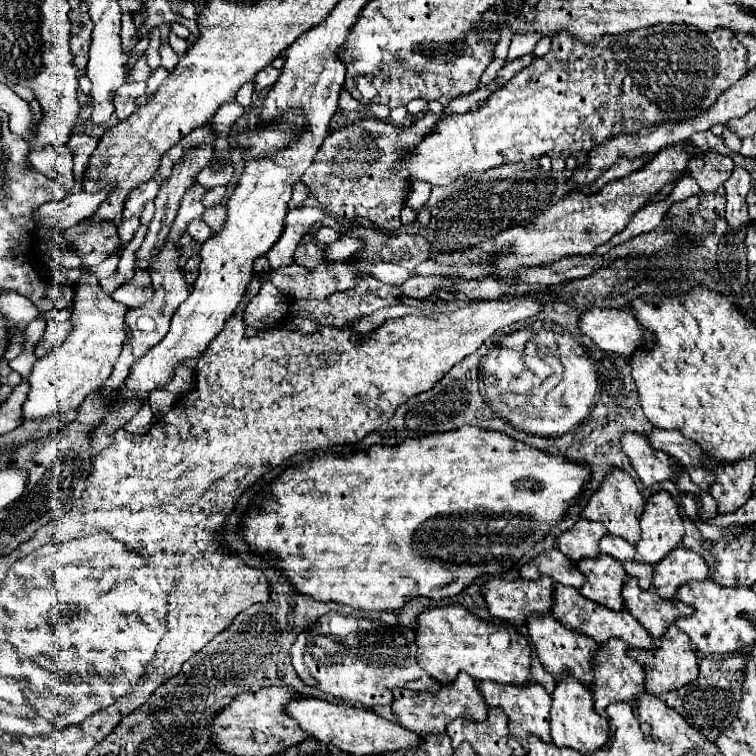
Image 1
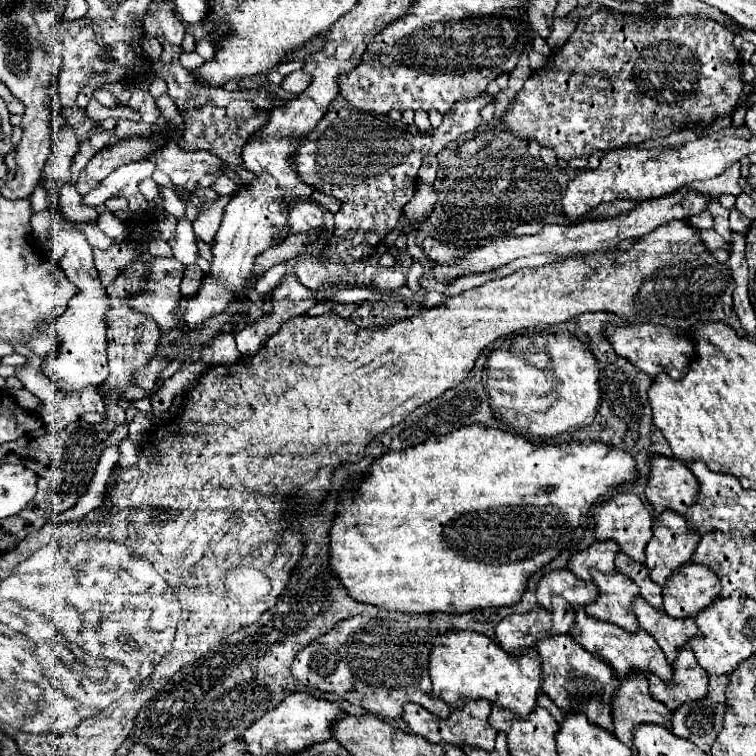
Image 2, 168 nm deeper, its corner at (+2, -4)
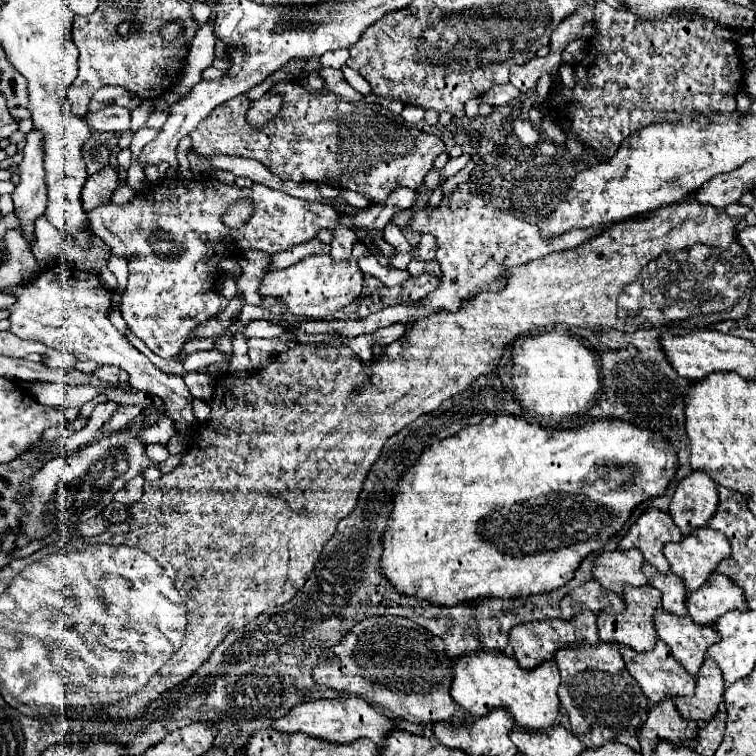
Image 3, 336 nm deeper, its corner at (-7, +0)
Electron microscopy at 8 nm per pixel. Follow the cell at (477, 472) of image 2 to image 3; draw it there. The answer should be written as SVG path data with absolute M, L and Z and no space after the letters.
M487 416L481 424L463 428L459 434L435 442L433 448L421 452L421 460L417 460L413 468L403 472L401 476L403 490L397 492L393 498L393 512L387 520L387 530L383 532L381 540L383 556L379 560L379 572L393 584L393 588L405 592L405 596L417 596L417 600L427 600L431 604L443 604L443 606L477 602L483 598L509 600L509 598L525 598L531 594L551 592L563 586L573 576L575 568L589 552L599 552L605 546L605 542L623 528L623 524L629 520L631 510L639 502L663 494L667 484L675 476L675 468L677 468L677 456L661 434L655 434L653 430L643 430L623 420L595 420L577 430L565 432L565 430L547 430L541 428L539 424L529 424L519 416Z

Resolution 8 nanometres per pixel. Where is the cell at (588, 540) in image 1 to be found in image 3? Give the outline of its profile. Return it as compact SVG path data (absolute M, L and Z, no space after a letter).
M611 550L601 552L593 566L593 576L599 580L599 584L615 594L623 592L625 584L631 586L643 586L647 584L645 574L641 572L641 566L645 564L641 550Z

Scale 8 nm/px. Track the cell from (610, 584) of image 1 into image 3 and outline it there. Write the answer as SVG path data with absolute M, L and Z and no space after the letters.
M645 584L641 588L625 586L623 600L625 600L625 610L623 612L619 612L619 614L601 612L601 616L597 616L599 638L603 642L617 642L617 644L631 646L637 652L653 650L653 646L657 642L657 632L653 628L653 612L655 612L655 608L661 606L661 592L657 592L657 588L653 588L651 584Z

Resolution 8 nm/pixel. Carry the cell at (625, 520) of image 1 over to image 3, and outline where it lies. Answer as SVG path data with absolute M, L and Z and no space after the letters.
M647 508L643 514L635 520L635 524L629 528L629 532L621 538L619 550L629 550L631 546L639 548L645 556L645 560L655 566L659 572L669 572L669 564L663 556L663 544L665 542L679 542L683 538L681 530L673 524L671 516L667 512L661 512L659 508Z

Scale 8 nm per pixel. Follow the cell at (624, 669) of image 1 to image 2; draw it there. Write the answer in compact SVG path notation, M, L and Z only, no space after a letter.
M644 676L620 680L618 692L612 700L612 716L616 726L614 736L626 746L632 746L636 726L640 724L668 726L672 720L672 712L650 696L648 682L644 682Z

